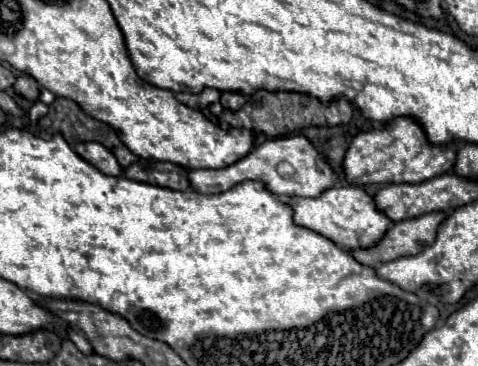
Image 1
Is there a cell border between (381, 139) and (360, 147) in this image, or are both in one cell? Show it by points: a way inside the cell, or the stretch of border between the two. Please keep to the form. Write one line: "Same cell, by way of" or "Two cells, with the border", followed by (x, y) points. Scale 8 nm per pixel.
Same cell, by way of (361, 138)

